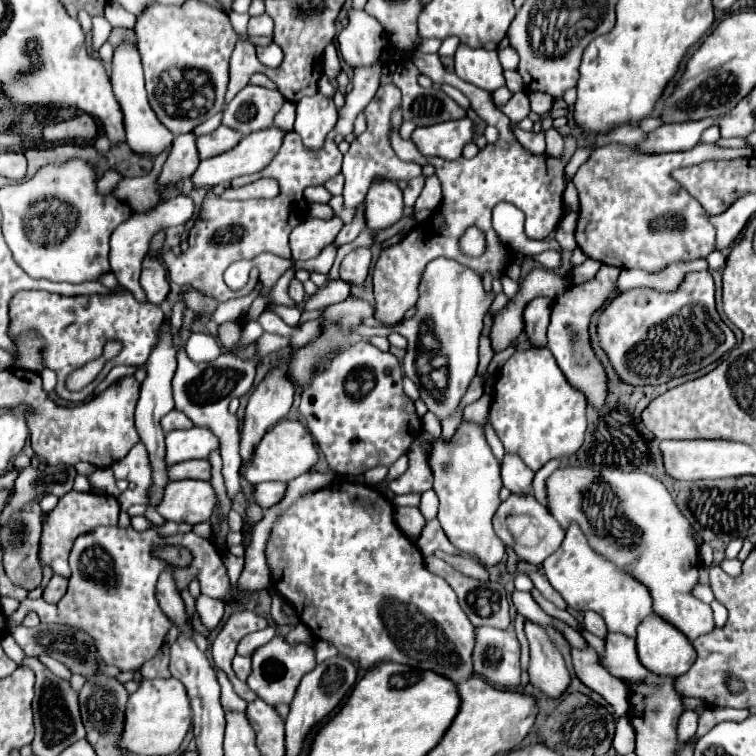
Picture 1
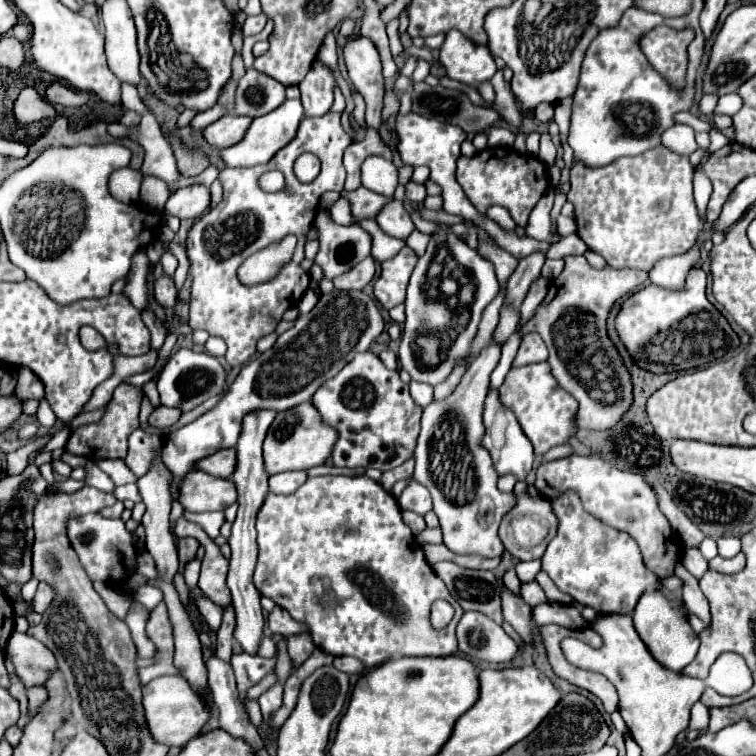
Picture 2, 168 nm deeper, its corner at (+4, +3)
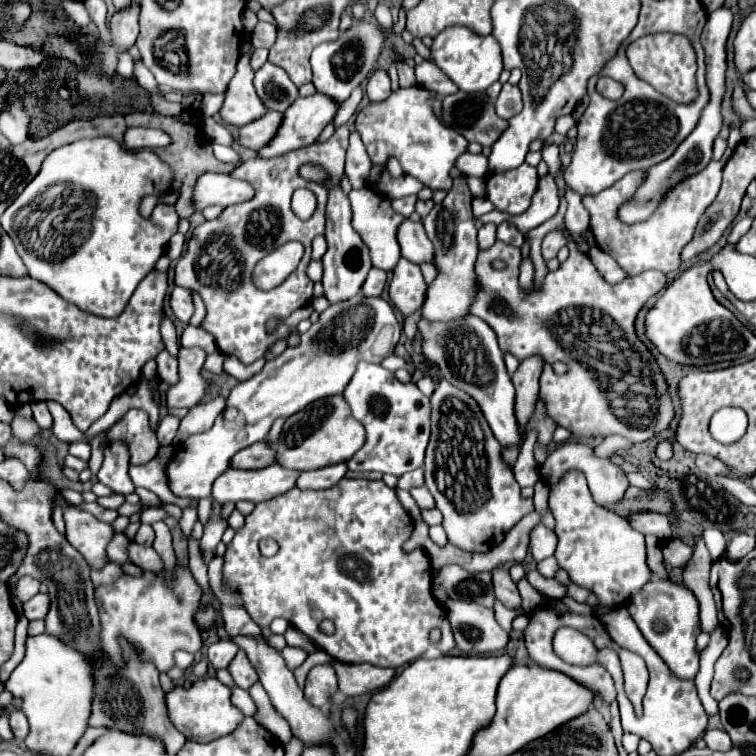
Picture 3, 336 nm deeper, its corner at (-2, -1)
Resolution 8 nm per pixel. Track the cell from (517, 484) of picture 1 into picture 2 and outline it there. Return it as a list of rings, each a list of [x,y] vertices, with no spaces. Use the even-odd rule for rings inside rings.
[[[490,391],[486,397],[486,407],[484,407],[484,425],[486,425],[486,435],[482,439],[482,445],[488,449],[488,453],[492,455],[494,461],[494,469],[496,473],[502,475],[514,475],[518,481],[524,481],[526,475],[532,469],[532,461],[534,461],[534,451],[532,451],[532,443],[526,439],[526,435],[522,433],[516,417],[512,411],[508,411],[506,407],[500,405],[498,401],[498,391]]]

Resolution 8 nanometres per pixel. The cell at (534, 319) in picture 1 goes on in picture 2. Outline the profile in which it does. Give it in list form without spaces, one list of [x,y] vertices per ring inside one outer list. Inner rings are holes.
[[[530,333],[522,337],[518,355],[514,359],[514,365],[530,365],[530,363],[540,363],[548,359],[548,351],[546,345],[542,343],[542,337],[538,333]]]

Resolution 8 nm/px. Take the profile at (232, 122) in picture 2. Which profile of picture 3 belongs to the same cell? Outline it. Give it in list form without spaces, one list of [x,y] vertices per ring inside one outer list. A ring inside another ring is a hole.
[[[268,111],[262,119],[244,125],[240,129],[238,141],[250,149],[262,149],[272,141],[272,135],[276,135],[276,127],[280,127],[280,119],[284,119],[280,111]]]

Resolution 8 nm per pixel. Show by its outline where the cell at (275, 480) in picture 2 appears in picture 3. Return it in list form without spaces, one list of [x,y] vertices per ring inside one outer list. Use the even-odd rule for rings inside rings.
[[[346,463],[328,465],[314,471],[304,471],[298,477],[298,487],[300,489],[328,489],[328,487],[334,487],[346,475],[346,471],[348,471]]]

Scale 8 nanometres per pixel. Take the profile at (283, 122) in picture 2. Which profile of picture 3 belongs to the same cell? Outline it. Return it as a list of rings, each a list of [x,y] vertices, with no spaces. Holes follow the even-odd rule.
[[[314,93],[310,97],[298,97],[286,111],[276,137],[260,149],[260,157],[270,159],[284,155],[286,151],[312,145],[322,129],[336,117],[340,103],[328,99],[328,95]]]

